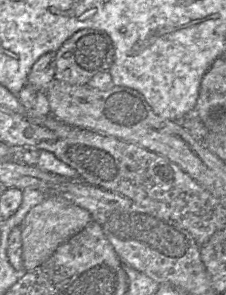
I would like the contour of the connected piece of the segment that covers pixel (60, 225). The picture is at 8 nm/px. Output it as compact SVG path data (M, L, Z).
M47 196L26 214L20 225L25 270L30 272L41 266L59 245L82 231L91 220L91 214L86 209L59 197Z

